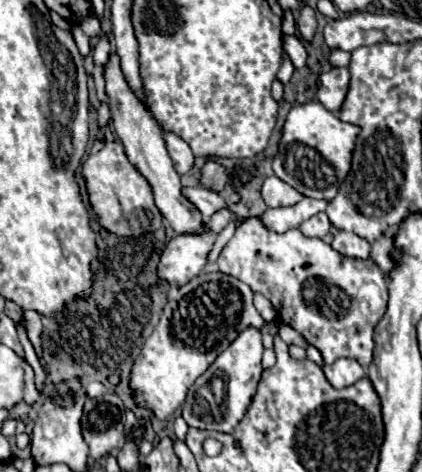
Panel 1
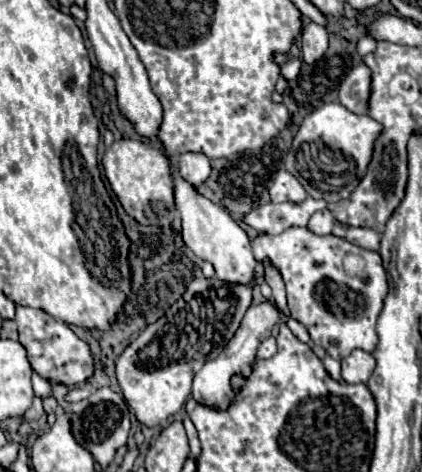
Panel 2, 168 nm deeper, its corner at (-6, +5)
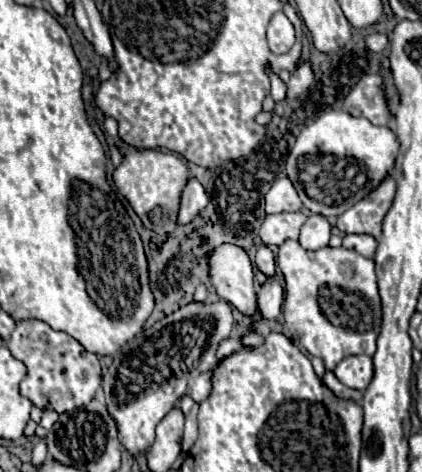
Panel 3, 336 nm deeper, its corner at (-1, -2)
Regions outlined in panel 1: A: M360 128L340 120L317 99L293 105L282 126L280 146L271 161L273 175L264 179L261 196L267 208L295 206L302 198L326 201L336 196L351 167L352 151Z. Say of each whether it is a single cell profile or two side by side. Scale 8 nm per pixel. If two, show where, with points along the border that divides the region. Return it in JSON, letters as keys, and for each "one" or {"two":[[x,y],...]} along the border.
{"A":{"two":[[273,175],[277,175],[304,196]]}}

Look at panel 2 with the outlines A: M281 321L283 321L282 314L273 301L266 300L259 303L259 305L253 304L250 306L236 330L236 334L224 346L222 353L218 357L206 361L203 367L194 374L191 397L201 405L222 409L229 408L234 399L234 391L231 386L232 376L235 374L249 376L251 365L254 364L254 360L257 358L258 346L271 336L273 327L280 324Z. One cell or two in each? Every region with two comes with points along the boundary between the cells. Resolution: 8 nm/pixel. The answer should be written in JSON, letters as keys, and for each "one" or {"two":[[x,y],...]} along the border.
{"A":"one"}

